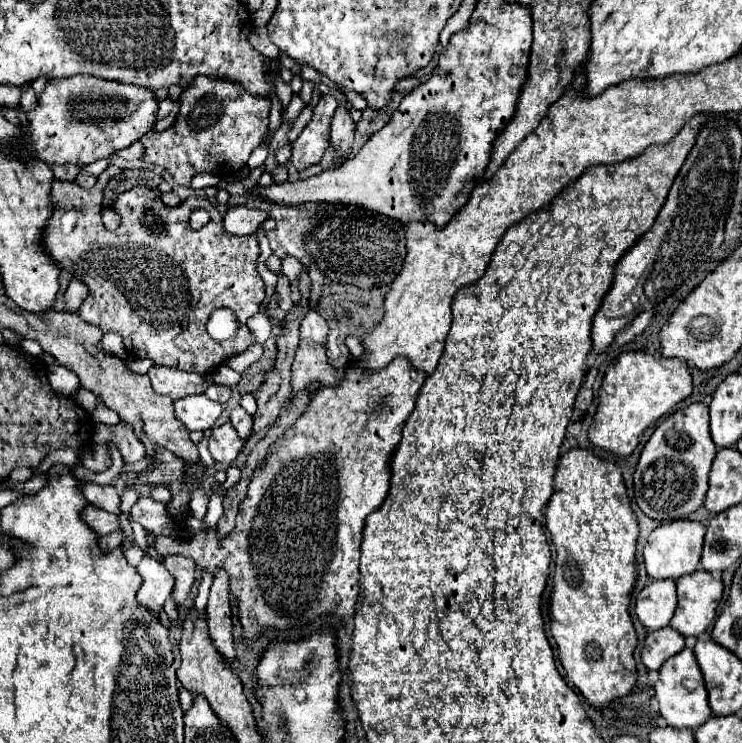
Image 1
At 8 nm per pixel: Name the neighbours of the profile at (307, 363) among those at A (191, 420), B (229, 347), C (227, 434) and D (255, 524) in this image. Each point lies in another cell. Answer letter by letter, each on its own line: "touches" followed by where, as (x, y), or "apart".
A: apart
B: apart
C: apart
D: touches (336, 383)

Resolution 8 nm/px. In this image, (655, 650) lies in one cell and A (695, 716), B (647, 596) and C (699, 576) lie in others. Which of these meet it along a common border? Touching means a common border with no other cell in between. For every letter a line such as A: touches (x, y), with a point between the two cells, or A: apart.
A: touches (670, 657)
B: touches (658, 629)
C: touches (676, 631)

